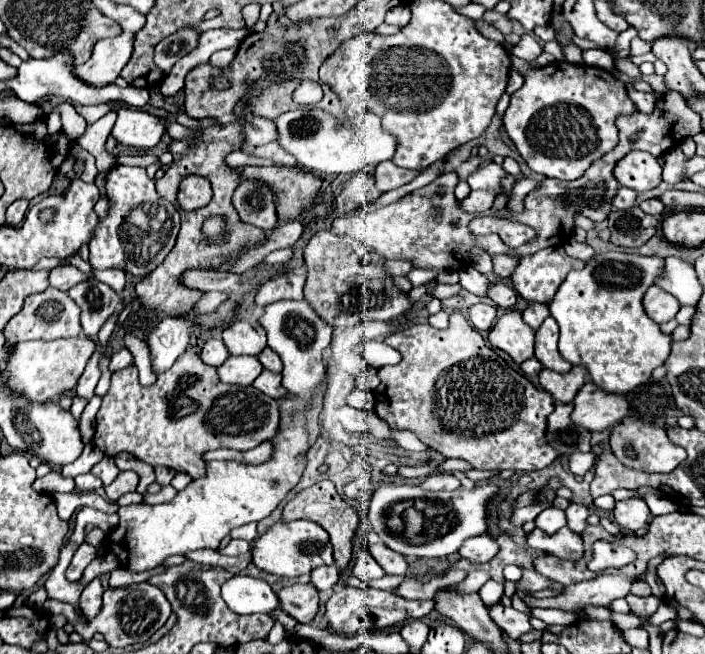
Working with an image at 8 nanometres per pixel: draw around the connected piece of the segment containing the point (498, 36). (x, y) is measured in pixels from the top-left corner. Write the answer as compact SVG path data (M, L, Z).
M477 19L477 21L475 21L475 27L477 27L477 31L479 31L483 37L487 37L487 39L493 39L493 41L501 43L501 45L503 45L503 47L507 47L509 51L513 49L513 45L509 45L509 43L505 41L503 33L501 33L499 29L495 29L491 23L487 23L485 19Z

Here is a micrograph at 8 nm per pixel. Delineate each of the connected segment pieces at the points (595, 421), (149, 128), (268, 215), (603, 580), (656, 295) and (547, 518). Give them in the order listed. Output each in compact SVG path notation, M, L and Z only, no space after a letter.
M591 381L581 387L573 405L573 423L587 427L589 431L609 429L629 413L629 403L625 395L607 393Z
M117 109L117 121L113 127L113 137L121 145L151 149L165 133L163 123L143 109Z
M243 179L233 193L233 207L243 223L255 225L263 231L273 229L277 223L275 193L263 181Z
M599 575L589 581L581 581L565 587L565 591L553 599L537 599L529 595L523 600L530 608L556 608L573 613L577 613L577 609L585 605L603 605L611 609L611 601L617 597L625 597L631 591L633 581L635 579L625 575Z
M655 285L649 287L649 291L645 293L643 305L645 305L647 315L649 315L655 323L671 321L671 319L677 315L677 311L681 309L679 301L677 301L671 293L667 293L667 291L663 291L661 287L655 287Z
M549 507L549 509L545 509L545 511L541 511L537 515L535 523L545 533L555 533L557 529L561 529L561 527L567 525L567 517L565 517L565 511L561 511L557 507Z

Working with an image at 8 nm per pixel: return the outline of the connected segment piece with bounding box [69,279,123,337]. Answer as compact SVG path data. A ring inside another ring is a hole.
M97 279L83 281L69 289L69 297L81 307L81 325L87 337L97 337L105 321L121 309L123 299L105 283Z

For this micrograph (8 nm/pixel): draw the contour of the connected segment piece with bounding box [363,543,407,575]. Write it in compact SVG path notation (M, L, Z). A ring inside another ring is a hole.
M363 543L363 547L375 557L375 561L385 569L387 575L405 575L407 571L407 563L405 563L405 557L391 551L387 545L383 543L375 543L375 545L369 545L369 543Z

